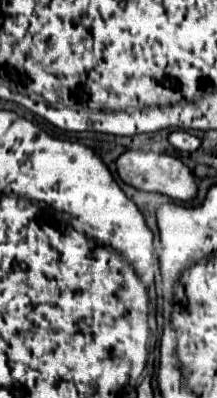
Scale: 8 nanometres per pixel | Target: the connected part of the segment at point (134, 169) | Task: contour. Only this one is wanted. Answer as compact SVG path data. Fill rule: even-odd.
M126 150L118 158L118 174L120 178L134 186L136 190L146 190L146 192L158 192L168 198L180 200L180 202L190 202L198 196L198 184L192 174L192 170L178 158L168 156L168 154L158 154L158 152L142 152L142 150Z

